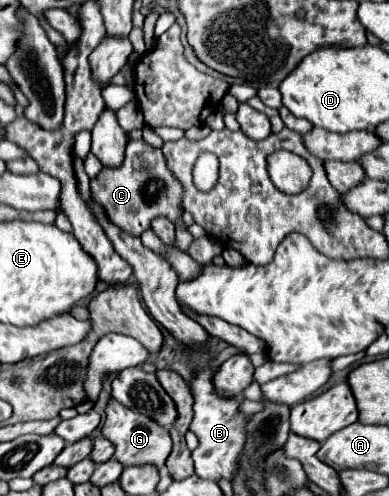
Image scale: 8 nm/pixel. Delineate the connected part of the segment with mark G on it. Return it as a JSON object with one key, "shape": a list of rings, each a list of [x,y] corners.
{"shape":[[[111,397],[107,401],[107,409],[105,411],[107,411],[107,419],[105,419],[103,427],[101,427],[101,433],[115,445],[115,455],[113,457],[121,459],[121,463],[125,467],[153,463],[155,467],[161,469],[165,459],[169,457],[169,451],[171,451],[169,431],[165,427],[161,427],[157,421],[153,421],[149,415],[125,407],[115,397]]]}

